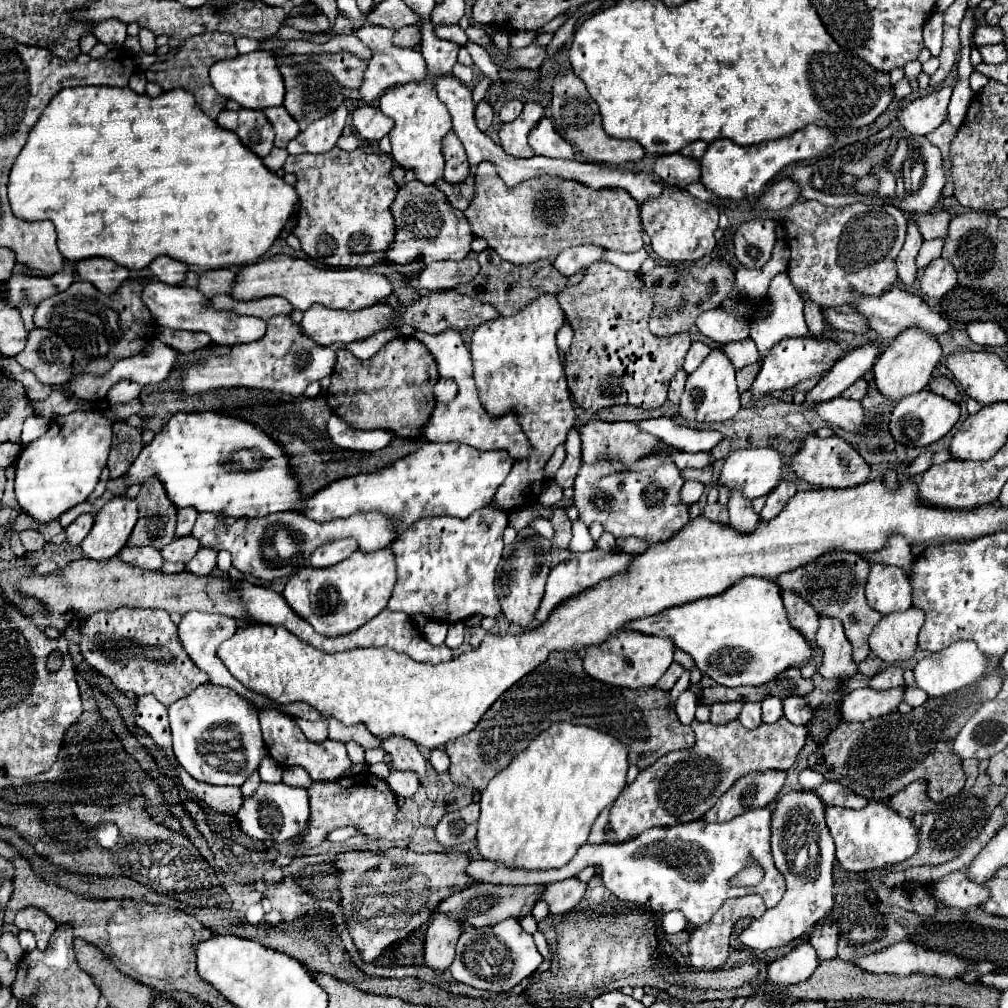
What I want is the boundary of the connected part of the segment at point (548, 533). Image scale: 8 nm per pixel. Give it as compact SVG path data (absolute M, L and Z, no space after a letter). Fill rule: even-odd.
M537 518L537 520L533 520L531 528L537 530L537 532L539 532L543 538L547 538L547 540L553 538L553 526L551 526L551 522L545 520L545 518Z

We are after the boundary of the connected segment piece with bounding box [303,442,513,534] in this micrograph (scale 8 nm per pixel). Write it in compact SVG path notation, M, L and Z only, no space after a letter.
M425 442L417 452L399 458L393 466L383 468L383 476L353 476L353 478L341 478L329 484L327 488L319 490L315 496L311 496L305 502L305 516L315 522L331 522L337 518L349 518L357 512L383 512L387 516L393 516L399 520L399 534L407 530L415 520L423 516L455 516L455 518L467 518L479 508L489 506L493 494L501 486L501 482L507 478L509 470L513 466L513 458L507 456L507 452L481 452L475 448L469 448L467 444L459 442L447 442L447 444L435 444Z

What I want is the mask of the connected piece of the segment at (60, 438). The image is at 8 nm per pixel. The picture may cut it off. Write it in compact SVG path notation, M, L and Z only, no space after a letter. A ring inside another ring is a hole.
M99 410L53 418L47 434L25 446L15 474L15 498L35 522L57 520L69 508L87 500L99 482L111 448L111 422Z

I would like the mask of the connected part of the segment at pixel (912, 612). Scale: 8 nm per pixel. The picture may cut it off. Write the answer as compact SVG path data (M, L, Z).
M909 608L883 616L869 636L871 652L887 664L909 660L917 650L917 634L923 626L925 612Z

